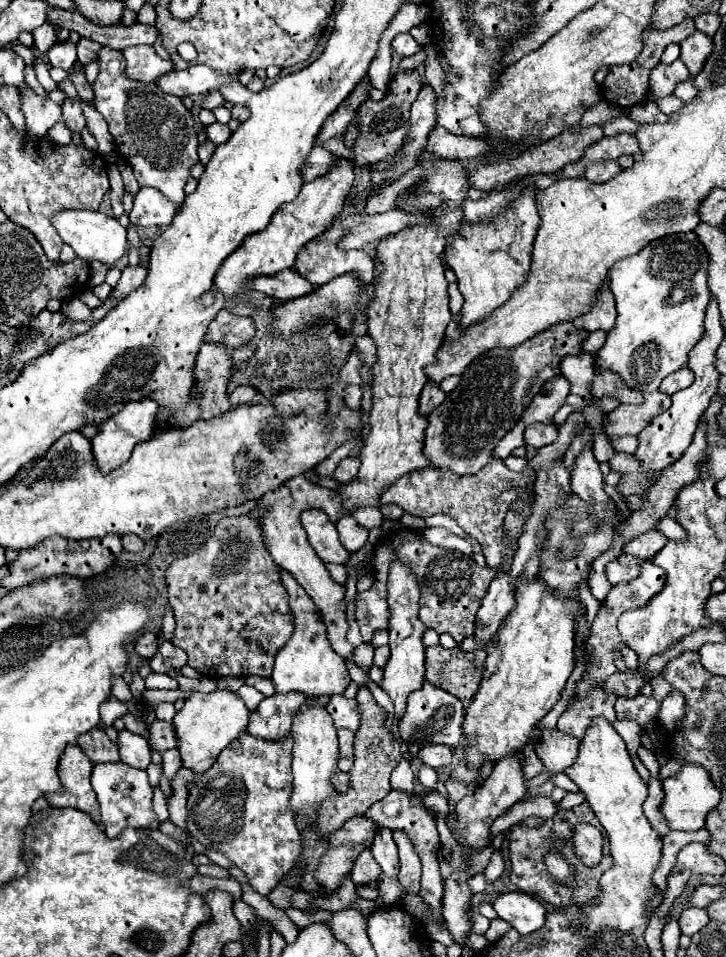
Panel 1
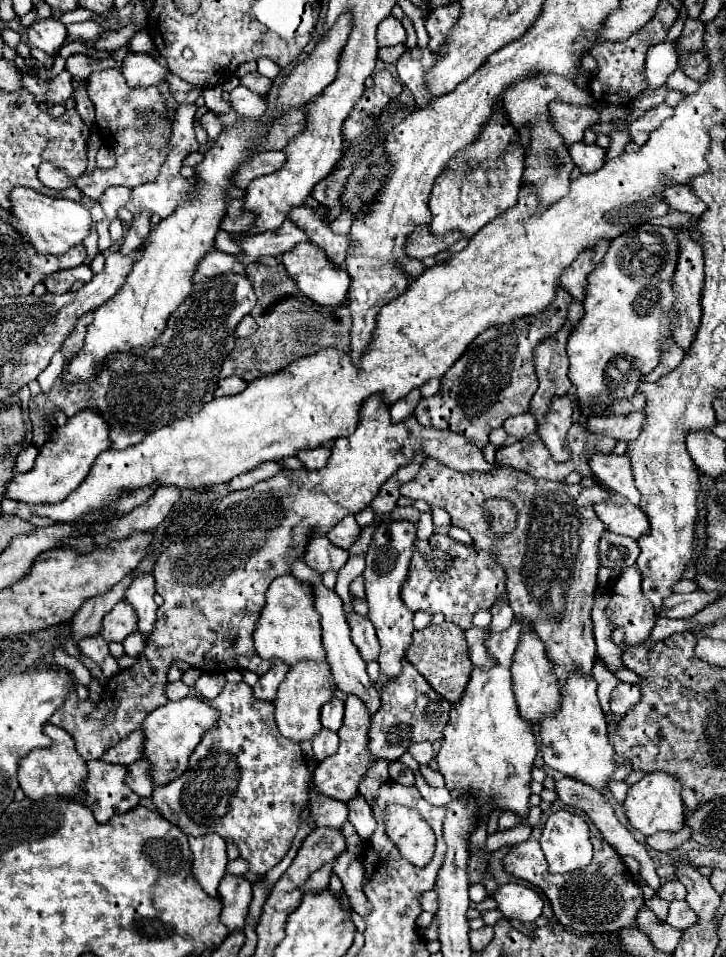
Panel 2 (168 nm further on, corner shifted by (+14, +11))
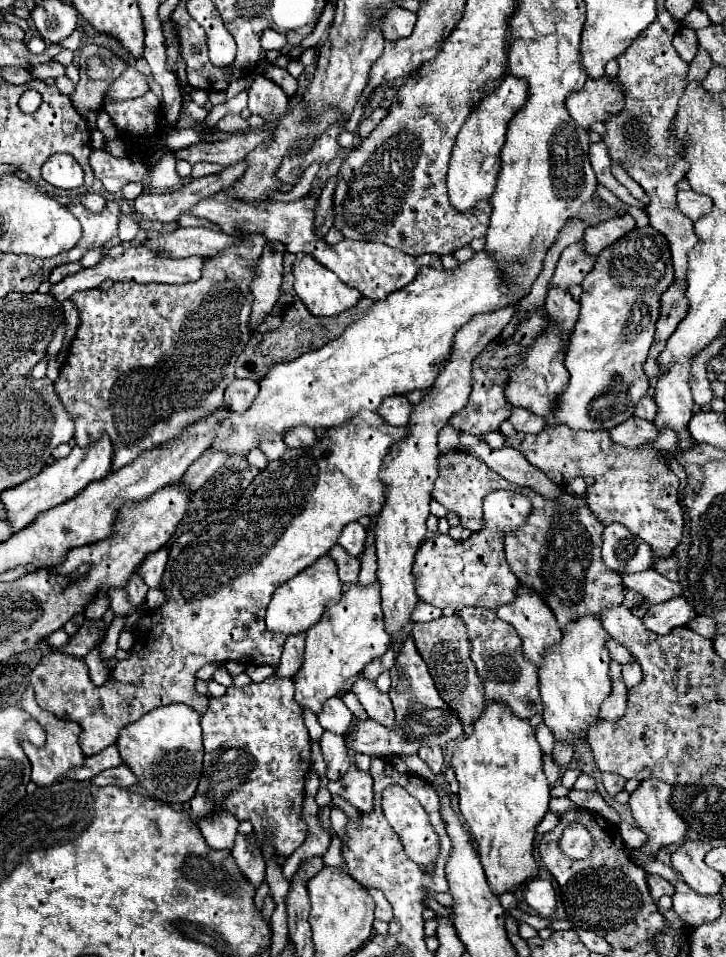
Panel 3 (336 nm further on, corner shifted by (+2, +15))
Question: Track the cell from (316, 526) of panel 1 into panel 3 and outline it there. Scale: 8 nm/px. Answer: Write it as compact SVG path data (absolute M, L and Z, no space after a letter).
M335 545L329 551L329 557L337 563L337 567L339 567L339 579L343 583L357 583L357 575L359 575L359 569L361 569L359 557L347 555L345 549L341 549L339 545Z

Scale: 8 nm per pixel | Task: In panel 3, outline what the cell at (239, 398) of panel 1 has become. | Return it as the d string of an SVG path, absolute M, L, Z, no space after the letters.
M235 379L229 389L225 389L225 403L229 405L229 409L243 413L245 409L249 409L249 405L253 403L253 399L259 393L259 383L257 381L249 381L249 379Z

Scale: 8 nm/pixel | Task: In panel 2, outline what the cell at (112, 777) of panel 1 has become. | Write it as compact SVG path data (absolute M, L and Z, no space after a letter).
M89 761L83 787L85 805L93 811L99 823L107 823L113 815L139 805L139 797L125 785L123 765Z

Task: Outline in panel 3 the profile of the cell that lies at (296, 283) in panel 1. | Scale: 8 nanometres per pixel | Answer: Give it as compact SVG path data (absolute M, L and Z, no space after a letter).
M129 247L125 249L125 253L117 259L111 259L109 255L105 259L101 259L95 267L89 269L81 269L79 273L65 277L61 283L51 287L51 293L57 297L57 301L65 301L69 299L75 291L83 291L83 289L93 289L99 287L103 281L111 279L111 281L137 281L137 283L171 283L171 285L185 285L185 283L193 283L201 277L201 269L205 265L205 257L185 257L185 259L163 259L153 255L149 249L145 247Z

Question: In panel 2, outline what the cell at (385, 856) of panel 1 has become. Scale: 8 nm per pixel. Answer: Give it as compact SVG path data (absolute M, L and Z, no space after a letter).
M363 795L353 797L353 801L347 801L347 809L349 809L349 821L355 827L355 831L359 833L361 839L369 839L373 835L375 829L375 821L373 821L373 813L371 807L367 805Z

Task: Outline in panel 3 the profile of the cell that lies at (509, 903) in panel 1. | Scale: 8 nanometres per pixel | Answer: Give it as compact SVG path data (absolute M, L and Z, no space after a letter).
M531 879L523 889L523 901L535 909L541 917L549 917L555 913L555 891L549 881Z

